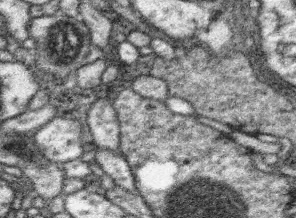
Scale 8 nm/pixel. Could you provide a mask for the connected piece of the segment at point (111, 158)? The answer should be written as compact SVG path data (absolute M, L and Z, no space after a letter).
M100 146L94 152L96 162L115 184L128 192L139 192L135 185L135 175L132 174L131 165L122 153L118 154Z

